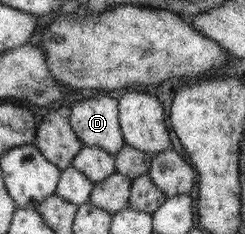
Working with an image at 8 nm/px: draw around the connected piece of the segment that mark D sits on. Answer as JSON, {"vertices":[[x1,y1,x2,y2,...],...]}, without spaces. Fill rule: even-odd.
{"vertices":[[102,96,74,104,70,125,83,146,100,147,112,156,124,148,118,103,119,99,113,96]]}

